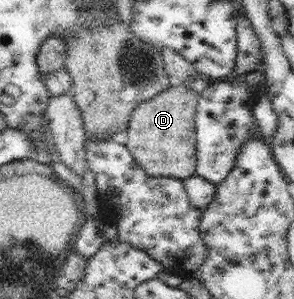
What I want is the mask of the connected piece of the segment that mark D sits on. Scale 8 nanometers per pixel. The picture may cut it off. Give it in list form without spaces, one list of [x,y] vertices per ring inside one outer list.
[[[173,83],[150,101],[140,103],[132,111],[125,147],[137,165],[153,177],[163,176],[184,180],[195,175],[197,144],[195,114],[200,93],[185,83]]]

